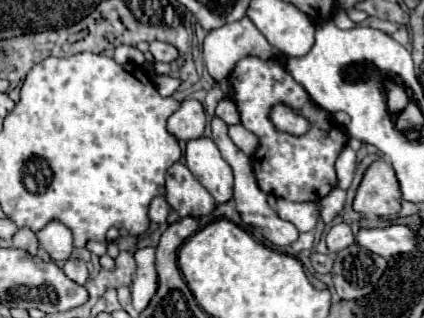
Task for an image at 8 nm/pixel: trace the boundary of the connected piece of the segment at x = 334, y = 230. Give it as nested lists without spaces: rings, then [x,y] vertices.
[[[338,221],[336,225],[330,227],[330,233],[326,235],[326,245],[328,245],[330,251],[338,253],[338,251],[350,247],[352,243],[354,243],[354,233],[352,233],[352,229],[350,229],[348,223]]]

